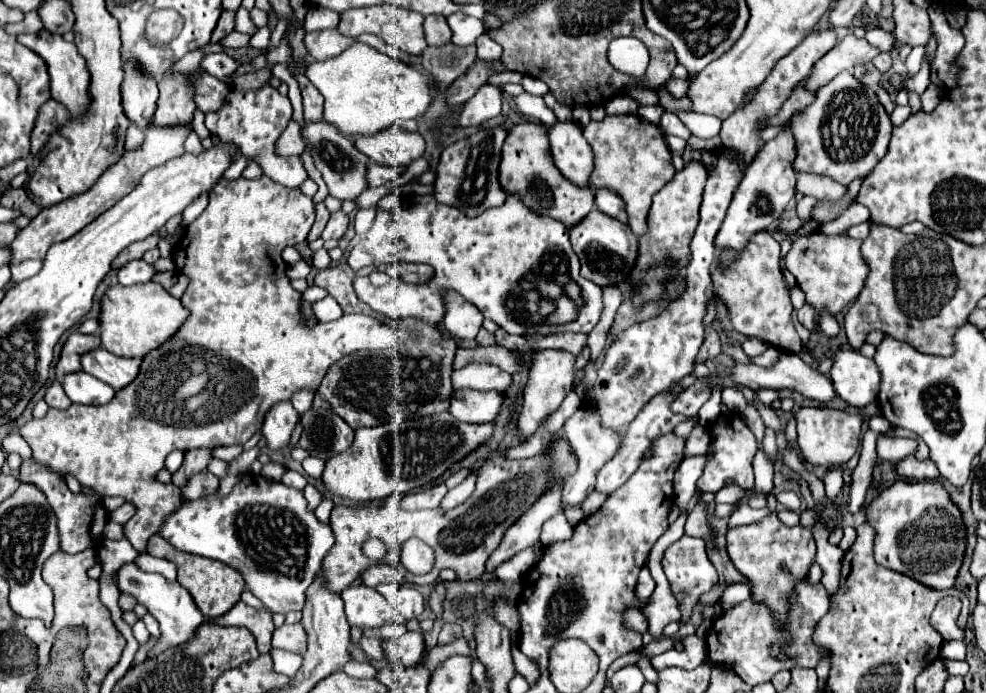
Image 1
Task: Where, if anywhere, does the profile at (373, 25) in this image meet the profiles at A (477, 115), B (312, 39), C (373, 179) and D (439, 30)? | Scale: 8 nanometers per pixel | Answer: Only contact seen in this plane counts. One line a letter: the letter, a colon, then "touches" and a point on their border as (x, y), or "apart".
A: apart
B: touches (344, 35)
C: apart
D: touches (424, 32)

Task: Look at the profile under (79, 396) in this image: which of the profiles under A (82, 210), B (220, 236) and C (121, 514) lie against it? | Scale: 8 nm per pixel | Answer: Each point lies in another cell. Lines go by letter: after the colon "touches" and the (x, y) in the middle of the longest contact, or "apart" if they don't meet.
A: apart
B: touches (95, 405)
C: apart

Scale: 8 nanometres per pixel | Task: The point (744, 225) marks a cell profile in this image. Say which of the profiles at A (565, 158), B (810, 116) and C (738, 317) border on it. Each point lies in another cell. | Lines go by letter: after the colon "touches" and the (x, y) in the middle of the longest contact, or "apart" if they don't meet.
A: apart
B: touches (795, 146)
C: touches (746, 244)

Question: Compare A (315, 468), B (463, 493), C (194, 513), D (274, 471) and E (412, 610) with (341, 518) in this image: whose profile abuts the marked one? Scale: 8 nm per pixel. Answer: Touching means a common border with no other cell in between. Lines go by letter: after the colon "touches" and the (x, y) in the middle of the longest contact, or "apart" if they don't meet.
A: apart
B: touches (465, 501)
C: touches (330, 548)
D: apart
E: touches (409, 583)

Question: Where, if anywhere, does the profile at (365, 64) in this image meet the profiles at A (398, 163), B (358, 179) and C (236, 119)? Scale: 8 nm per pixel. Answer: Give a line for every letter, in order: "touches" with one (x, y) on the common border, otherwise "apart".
A: touches (376, 133)
B: touches (332, 125)
C: apart

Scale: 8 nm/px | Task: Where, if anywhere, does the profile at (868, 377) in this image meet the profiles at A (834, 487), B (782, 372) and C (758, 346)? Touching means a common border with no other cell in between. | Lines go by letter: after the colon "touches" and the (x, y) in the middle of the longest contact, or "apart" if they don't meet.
A: apart
B: touches (832, 384)
C: apart

